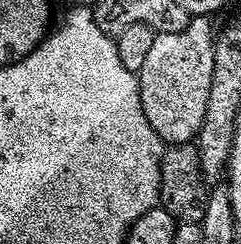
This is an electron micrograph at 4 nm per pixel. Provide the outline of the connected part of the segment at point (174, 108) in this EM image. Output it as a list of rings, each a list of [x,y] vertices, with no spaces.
[[[204,17],[189,18],[186,29],[182,29],[178,33],[157,33],[154,37],[154,46],[147,51],[146,61],[142,65],[142,69],[138,73],[140,81],[140,96],[142,97],[142,113],[146,113],[146,121],[150,121],[150,125],[154,129],[154,133],[158,133],[161,141],[168,145],[178,143],[191,143],[196,138],[196,134],[200,132],[202,125],[202,117],[206,117],[206,97],[210,97],[210,81],[214,73],[214,30],[208,24],[209,20]]]

